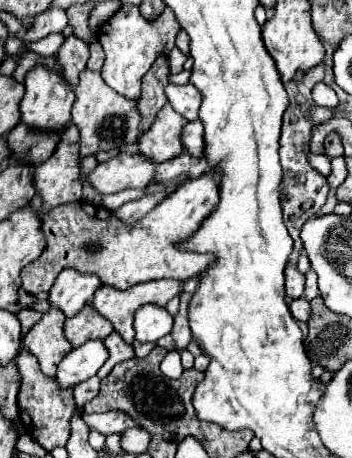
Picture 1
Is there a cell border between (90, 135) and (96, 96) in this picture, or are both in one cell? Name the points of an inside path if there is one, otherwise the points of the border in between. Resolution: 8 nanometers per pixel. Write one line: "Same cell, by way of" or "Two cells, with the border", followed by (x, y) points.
Same cell, by way of (92, 116)

